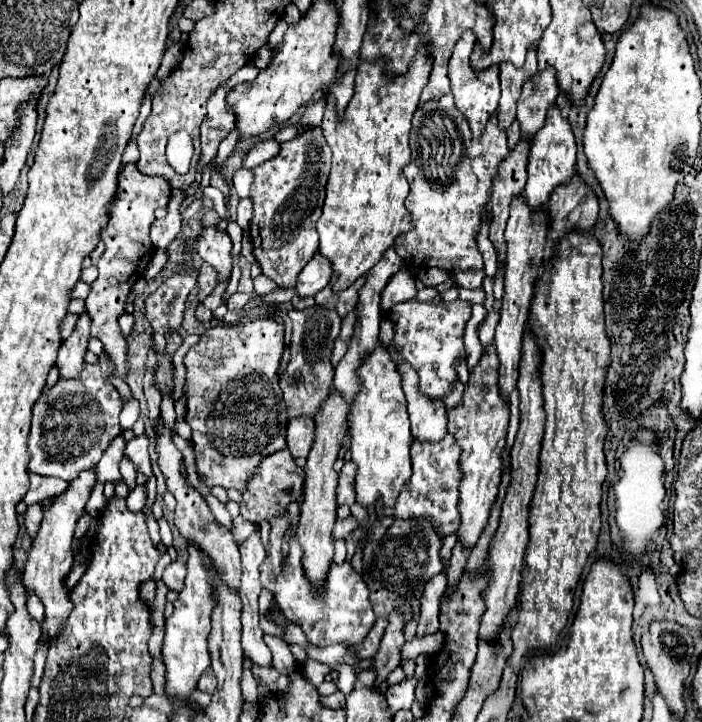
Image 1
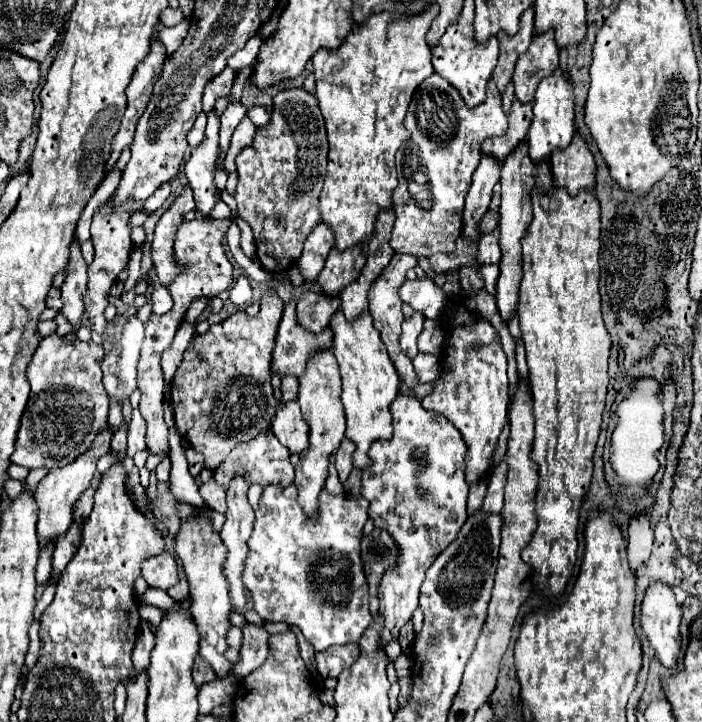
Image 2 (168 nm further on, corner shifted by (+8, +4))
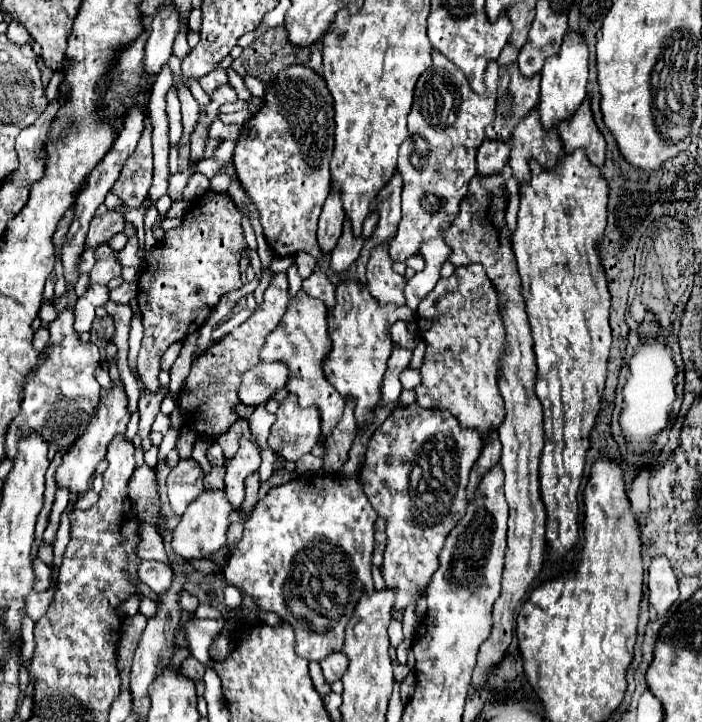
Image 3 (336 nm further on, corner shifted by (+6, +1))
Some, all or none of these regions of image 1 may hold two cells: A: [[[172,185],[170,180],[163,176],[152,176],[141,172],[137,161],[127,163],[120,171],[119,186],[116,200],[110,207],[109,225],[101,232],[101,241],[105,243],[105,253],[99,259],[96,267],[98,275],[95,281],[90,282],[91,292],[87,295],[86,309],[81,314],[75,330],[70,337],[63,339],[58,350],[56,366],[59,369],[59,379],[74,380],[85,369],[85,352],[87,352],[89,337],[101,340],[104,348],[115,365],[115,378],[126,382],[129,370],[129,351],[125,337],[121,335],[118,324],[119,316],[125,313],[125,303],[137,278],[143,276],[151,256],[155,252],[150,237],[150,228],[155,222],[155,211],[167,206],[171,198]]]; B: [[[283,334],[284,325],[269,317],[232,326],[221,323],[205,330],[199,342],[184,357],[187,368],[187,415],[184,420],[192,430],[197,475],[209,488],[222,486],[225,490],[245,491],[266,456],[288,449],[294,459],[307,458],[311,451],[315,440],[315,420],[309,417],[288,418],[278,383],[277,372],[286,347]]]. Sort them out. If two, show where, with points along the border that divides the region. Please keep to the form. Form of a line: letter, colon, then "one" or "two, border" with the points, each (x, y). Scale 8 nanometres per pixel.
A: two, border (85, 310), (89, 319), (90, 335)
B: two, border (290, 418), (285, 428), (286, 448)

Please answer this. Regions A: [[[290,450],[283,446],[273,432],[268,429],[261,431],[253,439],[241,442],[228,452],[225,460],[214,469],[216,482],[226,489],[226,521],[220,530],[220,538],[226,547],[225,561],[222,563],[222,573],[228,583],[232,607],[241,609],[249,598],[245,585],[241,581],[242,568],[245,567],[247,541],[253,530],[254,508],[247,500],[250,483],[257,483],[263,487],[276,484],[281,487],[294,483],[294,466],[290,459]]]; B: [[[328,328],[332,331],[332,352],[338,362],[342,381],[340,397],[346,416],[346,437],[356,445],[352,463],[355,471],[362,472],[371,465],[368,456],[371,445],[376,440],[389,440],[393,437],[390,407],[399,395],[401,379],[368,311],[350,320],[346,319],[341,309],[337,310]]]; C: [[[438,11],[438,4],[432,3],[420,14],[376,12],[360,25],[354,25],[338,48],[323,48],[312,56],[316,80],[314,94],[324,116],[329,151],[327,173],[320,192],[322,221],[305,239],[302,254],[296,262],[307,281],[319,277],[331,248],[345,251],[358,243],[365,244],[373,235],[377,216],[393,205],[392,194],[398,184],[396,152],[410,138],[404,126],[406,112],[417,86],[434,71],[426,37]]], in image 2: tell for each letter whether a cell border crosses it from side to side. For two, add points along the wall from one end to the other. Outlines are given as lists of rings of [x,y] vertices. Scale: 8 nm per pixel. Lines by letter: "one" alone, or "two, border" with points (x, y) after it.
A: two, border (250, 482), (239, 474), (235, 475), (225, 488)
B: one
C: two, border (322, 221), (332, 230), (335, 246)

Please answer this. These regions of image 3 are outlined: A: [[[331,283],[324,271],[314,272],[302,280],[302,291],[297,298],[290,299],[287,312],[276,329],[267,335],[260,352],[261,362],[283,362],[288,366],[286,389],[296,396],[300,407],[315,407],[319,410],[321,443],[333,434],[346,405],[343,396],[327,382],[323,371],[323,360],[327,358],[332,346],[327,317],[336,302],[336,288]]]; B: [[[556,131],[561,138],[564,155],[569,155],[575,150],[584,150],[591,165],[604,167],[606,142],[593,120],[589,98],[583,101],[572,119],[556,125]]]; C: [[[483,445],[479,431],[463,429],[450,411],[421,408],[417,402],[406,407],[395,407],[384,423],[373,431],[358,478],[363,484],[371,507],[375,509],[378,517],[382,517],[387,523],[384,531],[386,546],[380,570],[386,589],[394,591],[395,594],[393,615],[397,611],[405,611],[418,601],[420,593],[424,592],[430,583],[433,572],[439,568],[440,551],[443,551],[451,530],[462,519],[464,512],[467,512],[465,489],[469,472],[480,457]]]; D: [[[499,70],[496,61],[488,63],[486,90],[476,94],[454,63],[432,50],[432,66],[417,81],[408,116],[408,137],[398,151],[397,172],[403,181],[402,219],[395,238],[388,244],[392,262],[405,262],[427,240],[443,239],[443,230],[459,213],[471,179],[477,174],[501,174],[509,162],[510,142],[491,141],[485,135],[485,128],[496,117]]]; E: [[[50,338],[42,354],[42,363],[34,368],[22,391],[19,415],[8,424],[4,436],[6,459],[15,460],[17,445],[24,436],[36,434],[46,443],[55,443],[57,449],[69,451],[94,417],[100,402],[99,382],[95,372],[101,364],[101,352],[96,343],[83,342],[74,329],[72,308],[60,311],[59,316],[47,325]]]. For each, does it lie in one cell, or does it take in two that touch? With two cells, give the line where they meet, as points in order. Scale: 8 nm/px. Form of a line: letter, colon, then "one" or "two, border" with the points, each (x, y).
A: two, border (302, 289), (309, 296), (318, 298), (328, 313)
B: one
C: one
D: two, border (485, 137), (476, 151), (476, 170), (478, 173)
E: one

